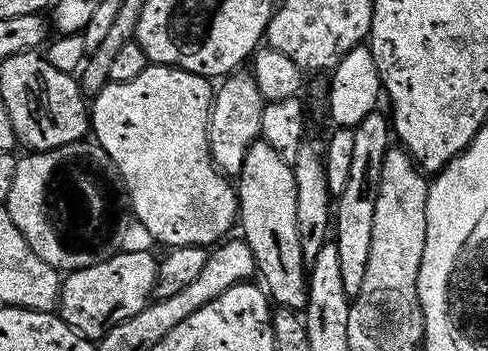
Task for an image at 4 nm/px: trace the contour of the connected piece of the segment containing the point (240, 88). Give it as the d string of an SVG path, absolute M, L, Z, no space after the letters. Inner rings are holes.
M235 71L223 78L214 89L214 103L210 107L208 123L208 143L214 164L227 175L237 175L240 167L244 167L244 155L248 155L248 147L260 137L260 115L263 99L260 87L256 87L253 72Z

